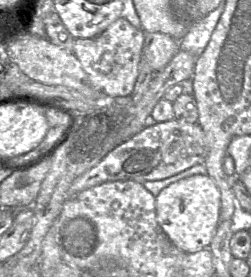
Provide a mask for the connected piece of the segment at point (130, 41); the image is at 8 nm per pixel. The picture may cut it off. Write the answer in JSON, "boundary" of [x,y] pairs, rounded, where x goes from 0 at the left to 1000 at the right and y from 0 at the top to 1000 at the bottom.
{"boundary":[[[490,61],[466,69],[398,126],[295,144],[291,195],[315,217],[359,292],[422,350],[518,347],[558,256],[578,116],[538,101]]]}

